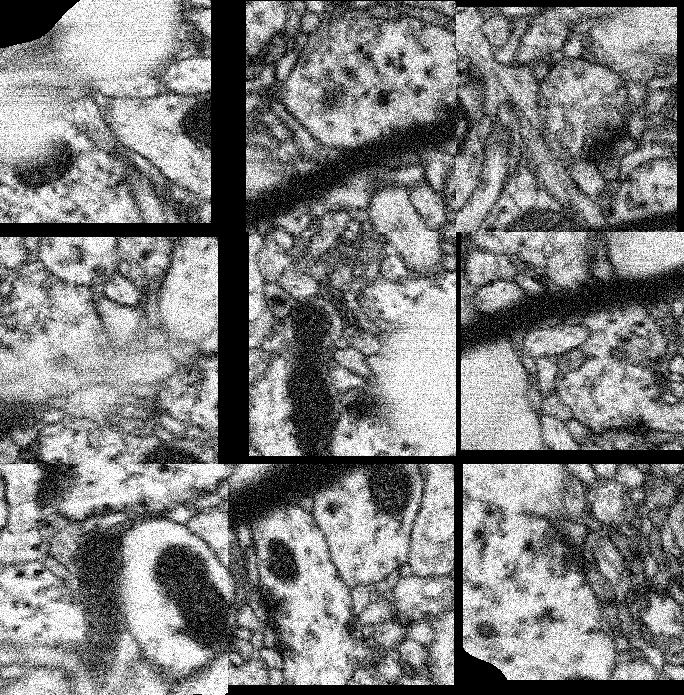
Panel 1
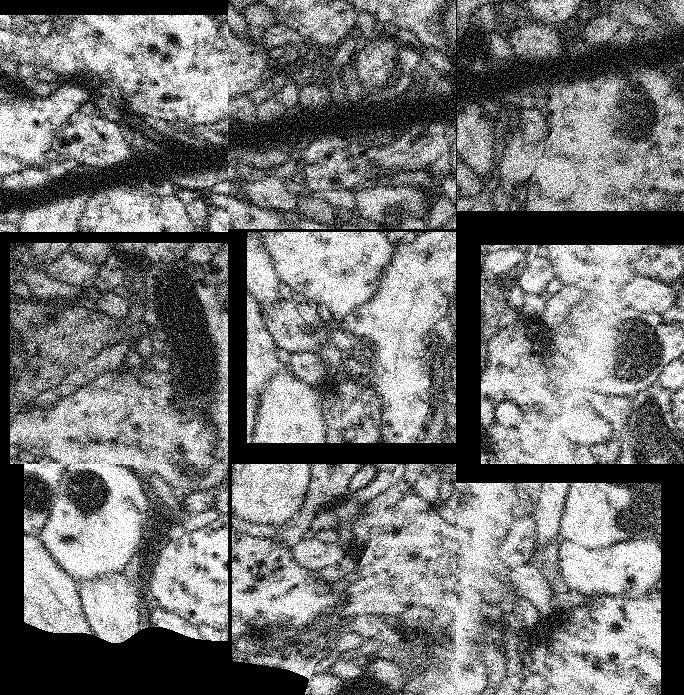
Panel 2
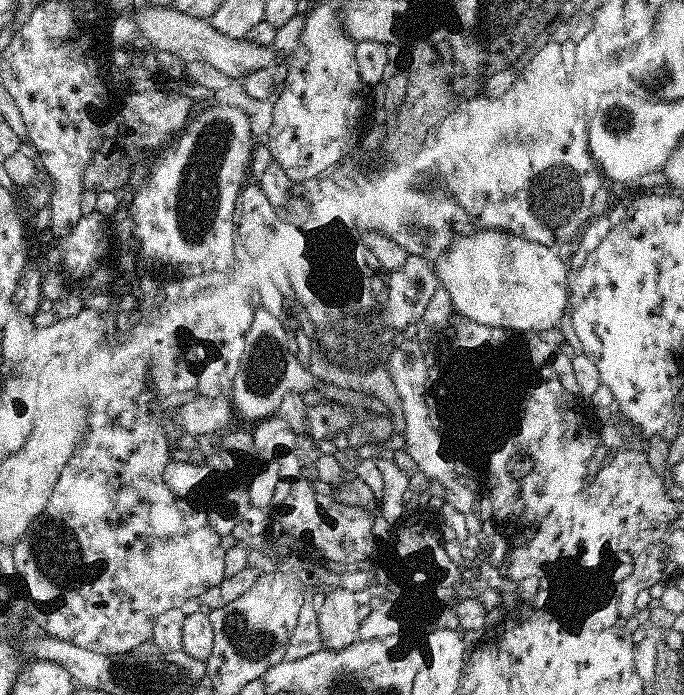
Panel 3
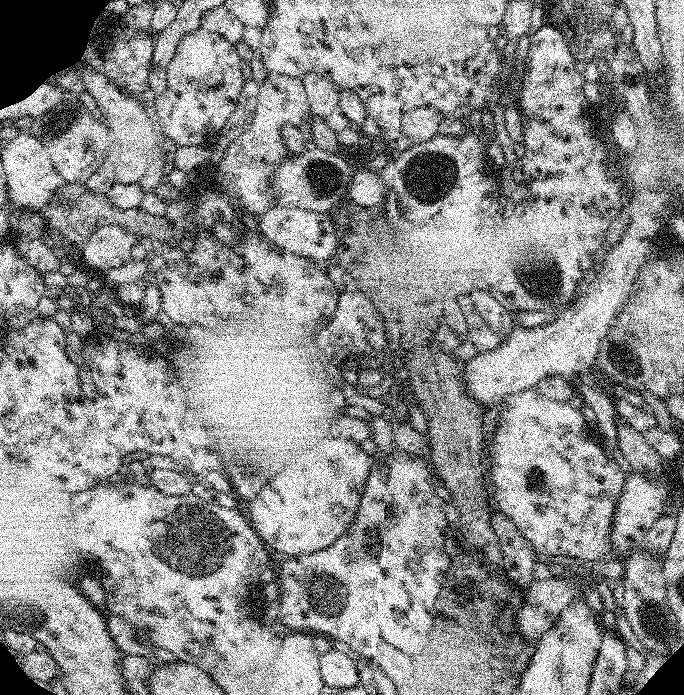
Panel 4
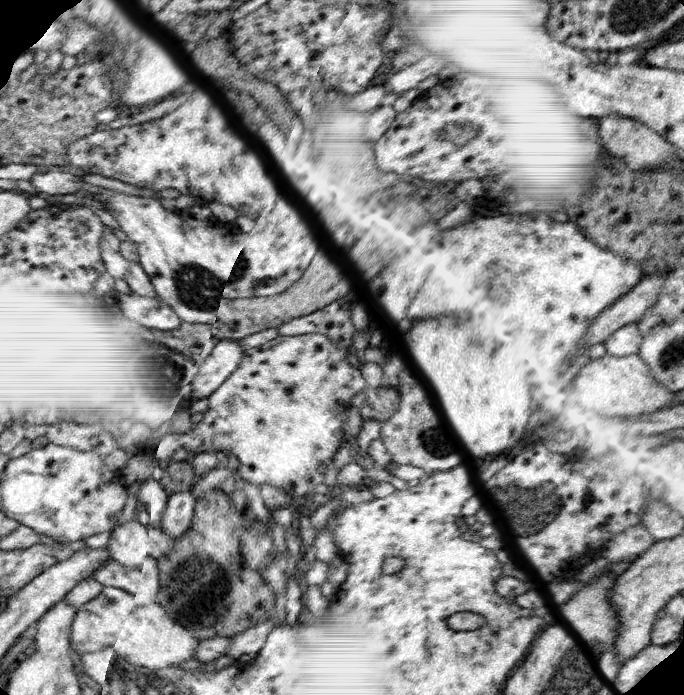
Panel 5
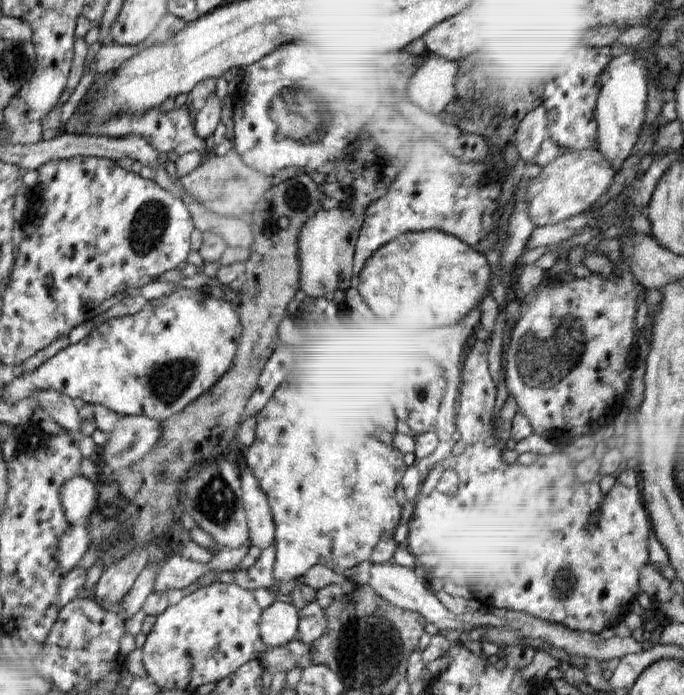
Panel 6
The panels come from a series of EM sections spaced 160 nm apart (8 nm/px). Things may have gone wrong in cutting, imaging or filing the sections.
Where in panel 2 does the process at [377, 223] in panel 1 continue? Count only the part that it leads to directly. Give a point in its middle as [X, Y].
[52, 217]

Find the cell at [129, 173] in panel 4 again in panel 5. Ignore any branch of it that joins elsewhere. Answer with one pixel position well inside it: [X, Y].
[131, 544]

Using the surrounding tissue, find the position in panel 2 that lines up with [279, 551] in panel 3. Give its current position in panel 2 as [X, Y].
[563, 323]

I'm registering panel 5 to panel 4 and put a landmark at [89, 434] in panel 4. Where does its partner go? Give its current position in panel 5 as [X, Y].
[443, 569]

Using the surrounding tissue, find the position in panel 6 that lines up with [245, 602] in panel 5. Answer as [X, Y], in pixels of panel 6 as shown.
[408, 628]

